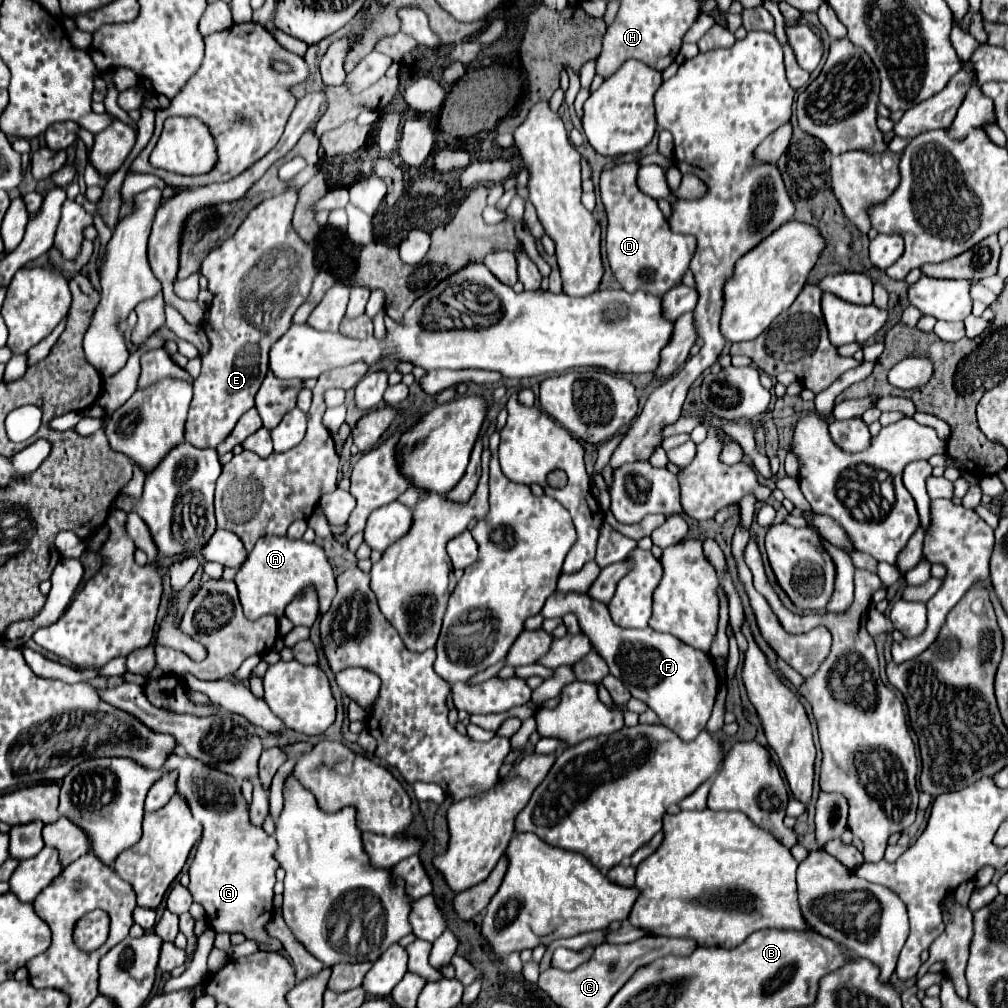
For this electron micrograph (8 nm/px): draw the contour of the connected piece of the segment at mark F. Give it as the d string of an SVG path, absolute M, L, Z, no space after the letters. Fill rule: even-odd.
M553 592L541 614L543 618L555 618L569 612L579 618L581 632L589 636L593 650L605 658L611 674L625 682L631 696L643 700L659 716L659 722L679 734L681 740L695 740L711 716L719 688L717 670L713 668L709 654L683 644L671 634L661 634L651 628L635 632L619 628L613 624L603 602L579 592Z

